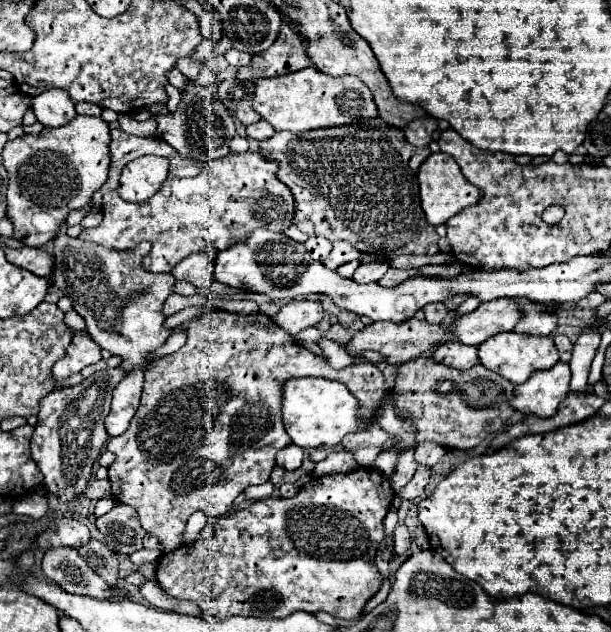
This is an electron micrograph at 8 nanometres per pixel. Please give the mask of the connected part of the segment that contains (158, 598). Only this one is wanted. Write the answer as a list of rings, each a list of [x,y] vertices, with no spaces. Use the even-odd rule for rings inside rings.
[[[150,580],[150,582],[144,582],[144,586],[140,588],[140,594],[152,604],[152,606],[158,606],[160,610],[168,610],[168,612],[178,612],[178,614],[188,614],[188,616],[200,616],[202,610],[198,604],[194,602],[188,602],[188,600],[176,600],[172,596],[168,596],[166,592],[162,592],[162,588]]]

